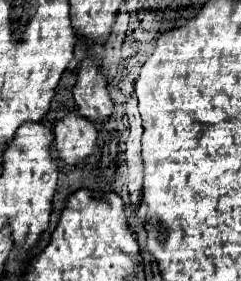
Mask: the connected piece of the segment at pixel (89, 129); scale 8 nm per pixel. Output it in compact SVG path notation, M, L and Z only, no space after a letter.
M76 111L56 121L54 125L54 145L58 157L70 167L84 163L92 155L96 137L96 127L90 121L82 119Z

